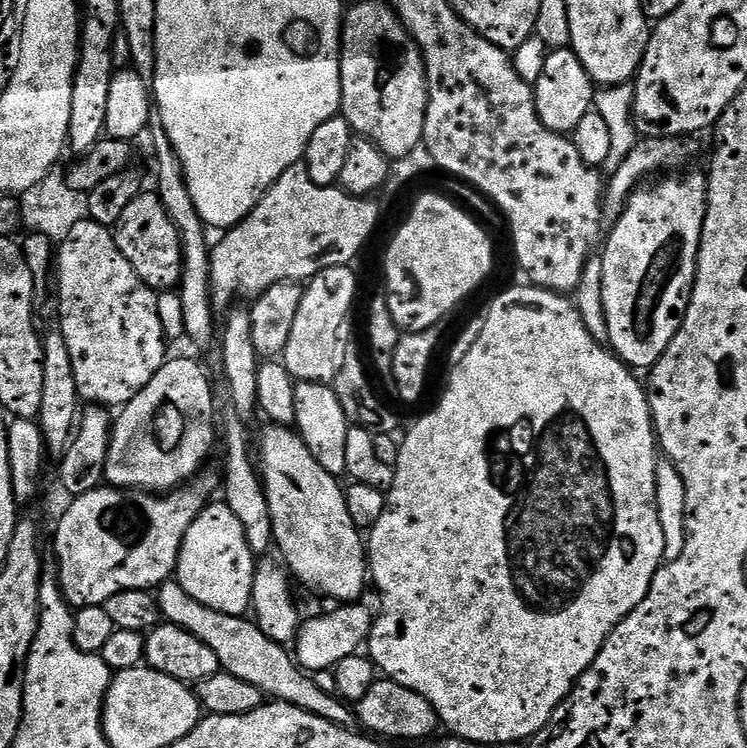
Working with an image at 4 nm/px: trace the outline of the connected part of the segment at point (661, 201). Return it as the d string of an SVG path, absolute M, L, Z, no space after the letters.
M689 171L687 174L689 176L684 176L681 180L672 180L676 178L664 178L661 184L652 184L649 183L647 186L641 187L639 190L633 191L632 195L628 197L622 211L619 213L620 221L617 222L616 225L611 228L606 236L606 243L603 245L604 252L602 251L602 302L604 303L604 313L606 314L606 322L608 323L608 338L607 343L610 345L611 351L615 353L615 355L619 356L621 360L624 361L625 364L631 366L633 369L641 370L640 368L645 368L645 370L651 369L653 366L657 364L658 361L662 358L662 354L665 350L670 346L670 342L673 338L678 334L678 330L684 325L684 319L686 318L686 314L688 313L688 303L690 302L690 298L692 297L692 288L696 285L696 263L698 262L698 250L700 249L700 239L702 238L702 226L704 225L704 219L706 218L706 206L708 205L708 178L707 175L703 171L700 172L692 172Z

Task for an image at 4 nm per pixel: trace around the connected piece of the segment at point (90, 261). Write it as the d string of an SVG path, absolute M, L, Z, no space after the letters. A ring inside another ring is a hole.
M86 219L73 223L69 228L68 237L61 244L59 241L58 244L58 280L60 276L60 324L58 324L58 330L63 334L66 346L70 350L70 358L74 366L74 378L80 391L81 401L92 406L109 406L108 404L123 406L129 404L147 386L150 378L154 378L154 374L164 365L166 359L166 353L164 353L166 337L162 330L162 318L158 318L157 293L140 280L134 266L123 257L121 250L115 244L111 227L104 227L92 219Z

